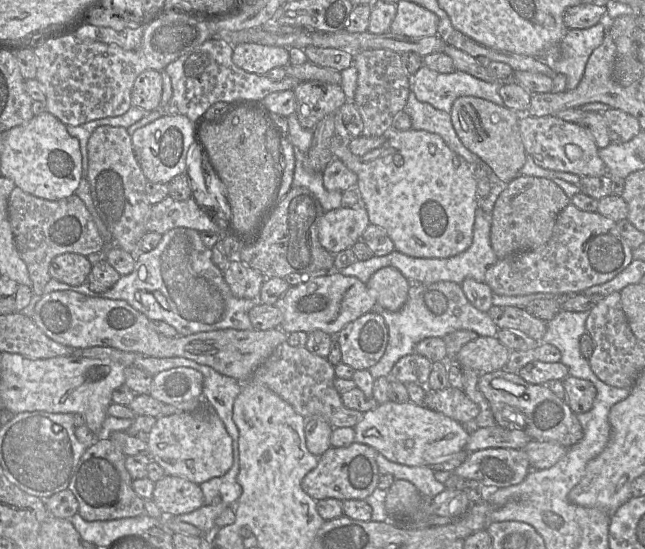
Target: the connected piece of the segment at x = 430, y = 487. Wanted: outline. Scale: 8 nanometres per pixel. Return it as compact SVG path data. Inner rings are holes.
M376 453L375 459L381 475L391 474L395 479L411 482L424 498L432 499L446 488L436 480L434 471L429 466L399 464L388 460L381 453Z

